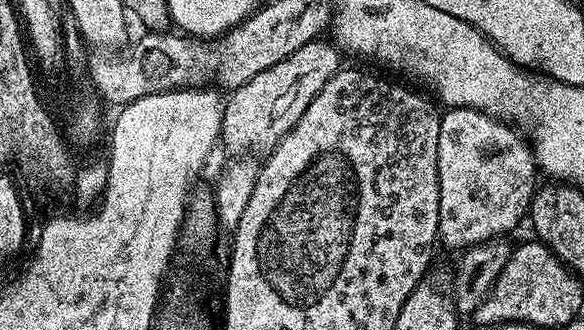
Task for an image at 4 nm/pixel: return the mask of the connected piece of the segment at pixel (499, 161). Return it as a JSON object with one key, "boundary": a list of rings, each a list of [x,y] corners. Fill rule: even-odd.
{"boundary":[[[450,108],[447,109],[440,117],[440,144],[436,152],[438,161],[438,183],[440,184],[440,220],[438,221],[438,236],[441,245],[451,246],[456,252],[463,248],[478,246],[482,242],[491,242],[494,239],[501,239],[504,234],[510,234],[522,220],[527,217],[530,209],[530,202],[534,198],[536,183],[534,184],[534,174],[536,175],[536,163],[534,161],[533,149],[525,137],[509,122],[493,118],[490,114],[485,114],[472,108]]]}

